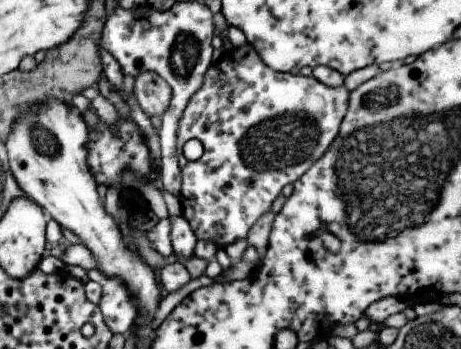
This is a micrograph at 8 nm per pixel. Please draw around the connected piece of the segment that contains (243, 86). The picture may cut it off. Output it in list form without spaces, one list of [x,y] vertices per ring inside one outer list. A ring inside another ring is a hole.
[[[247,43],[243,47],[233,48],[226,51],[221,60],[212,63],[211,67],[205,73],[203,85],[189,101],[189,105],[185,107],[181,121],[179,123],[178,139],[177,139],[177,158],[178,165],[182,174],[181,195],[179,202],[183,208],[182,217],[187,219],[193,233],[195,233],[196,241],[203,239],[215,244],[218,248],[227,247],[237,239],[246,239],[251,227],[261,218],[261,215],[272,209],[273,202],[282,193],[285,185],[295,183],[299,180],[317,159],[321,159],[321,155],[329,149],[329,145],[335,141],[341,123],[347,113],[350,91],[341,85],[341,87],[327,87],[315,79],[315,77],[304,77],[303,75],[291,75],[289,72],[277,72],[270,69],[261,61],[260,55],[257,54],[253,47]],[[191,139],[197,139],[203,144],[205,152],[198,161],[187,161],[183,154],[185,143]]]

